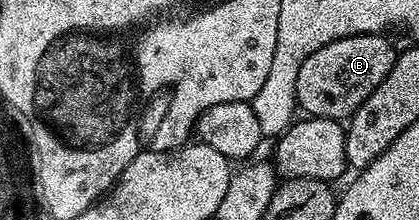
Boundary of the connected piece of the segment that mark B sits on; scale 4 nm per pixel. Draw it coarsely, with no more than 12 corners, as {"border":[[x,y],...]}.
{"border":[[384,33],[311,52],[295,80],[310,118],[348,119],[399,53]]}

